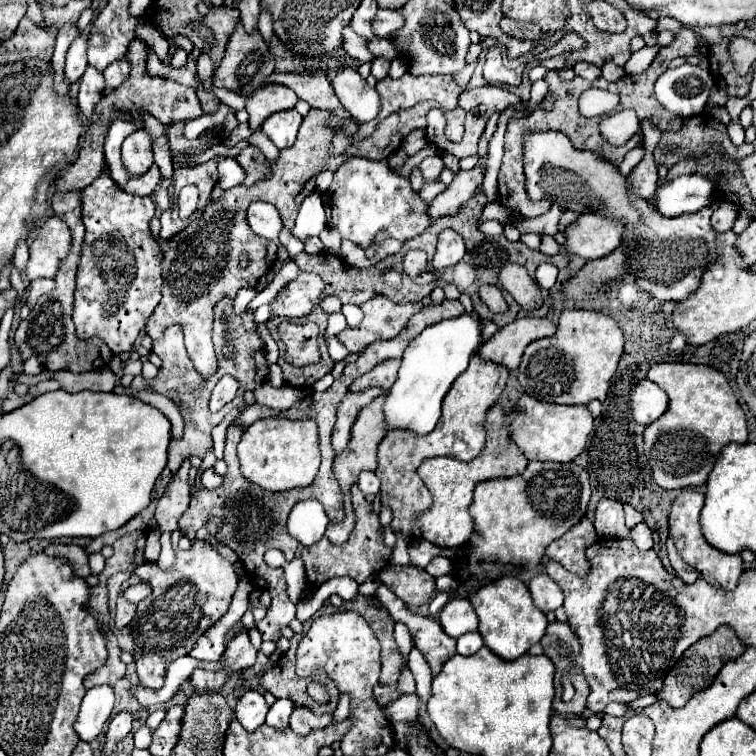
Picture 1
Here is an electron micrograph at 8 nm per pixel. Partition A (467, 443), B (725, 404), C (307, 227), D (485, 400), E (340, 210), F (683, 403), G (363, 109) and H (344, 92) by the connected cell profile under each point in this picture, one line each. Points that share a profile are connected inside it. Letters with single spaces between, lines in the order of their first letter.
A D
B F
C
E
G H

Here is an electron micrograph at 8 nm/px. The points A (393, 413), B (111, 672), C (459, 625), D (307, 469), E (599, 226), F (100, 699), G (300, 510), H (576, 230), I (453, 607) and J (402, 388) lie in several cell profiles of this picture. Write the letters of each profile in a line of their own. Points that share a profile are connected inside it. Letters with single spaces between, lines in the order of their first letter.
A J
B
C I
D
E H
F
G

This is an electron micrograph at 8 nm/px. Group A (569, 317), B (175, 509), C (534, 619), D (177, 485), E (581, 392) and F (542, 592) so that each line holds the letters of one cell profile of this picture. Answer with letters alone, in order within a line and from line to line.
A E
B D
C
F

